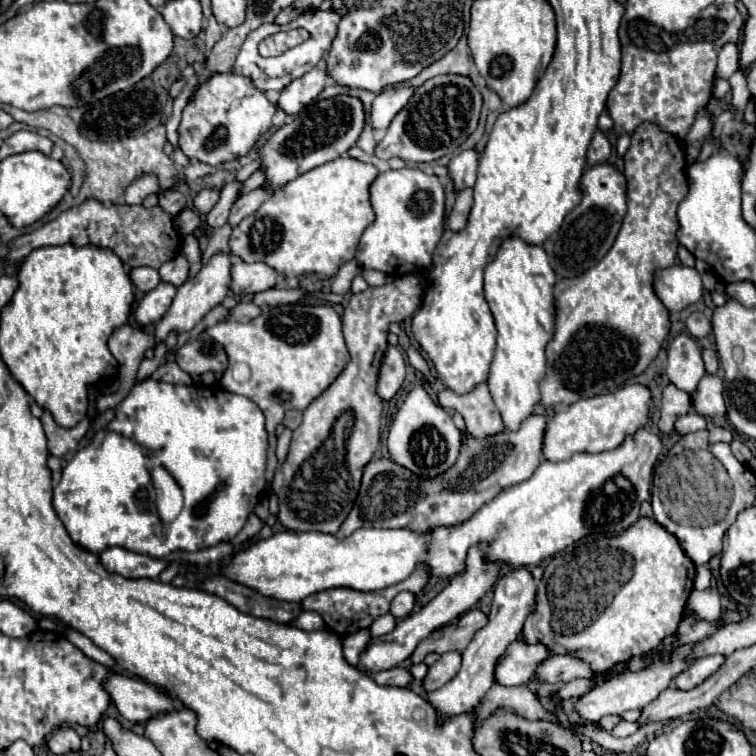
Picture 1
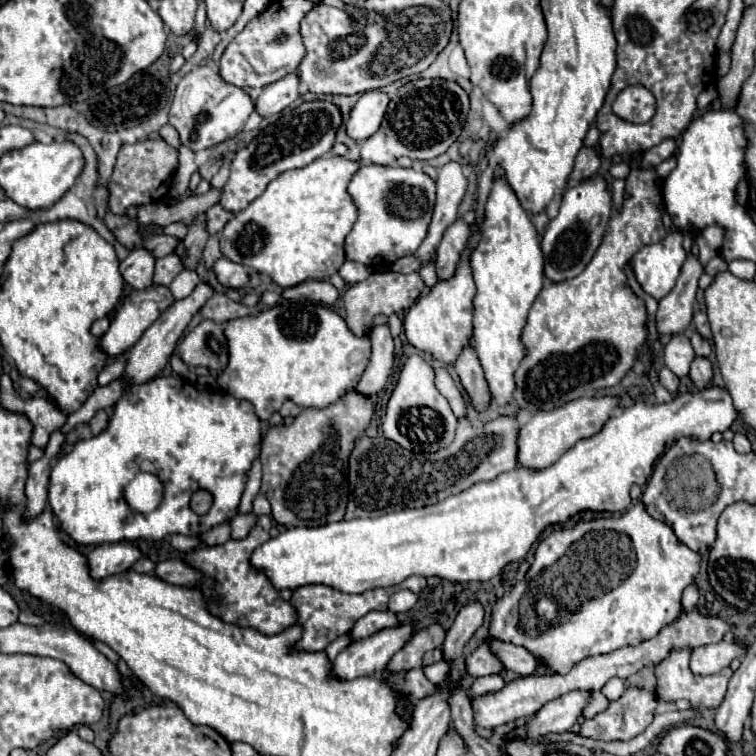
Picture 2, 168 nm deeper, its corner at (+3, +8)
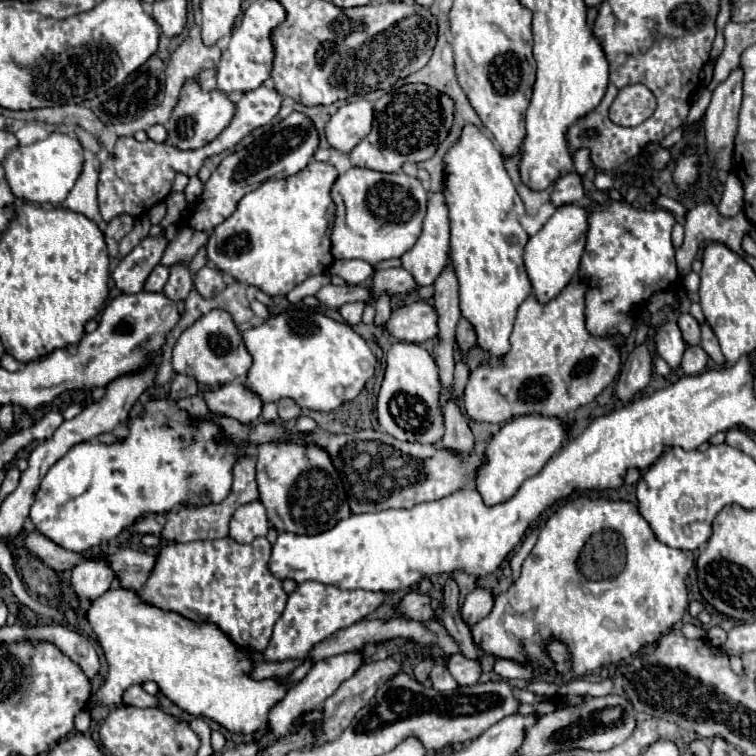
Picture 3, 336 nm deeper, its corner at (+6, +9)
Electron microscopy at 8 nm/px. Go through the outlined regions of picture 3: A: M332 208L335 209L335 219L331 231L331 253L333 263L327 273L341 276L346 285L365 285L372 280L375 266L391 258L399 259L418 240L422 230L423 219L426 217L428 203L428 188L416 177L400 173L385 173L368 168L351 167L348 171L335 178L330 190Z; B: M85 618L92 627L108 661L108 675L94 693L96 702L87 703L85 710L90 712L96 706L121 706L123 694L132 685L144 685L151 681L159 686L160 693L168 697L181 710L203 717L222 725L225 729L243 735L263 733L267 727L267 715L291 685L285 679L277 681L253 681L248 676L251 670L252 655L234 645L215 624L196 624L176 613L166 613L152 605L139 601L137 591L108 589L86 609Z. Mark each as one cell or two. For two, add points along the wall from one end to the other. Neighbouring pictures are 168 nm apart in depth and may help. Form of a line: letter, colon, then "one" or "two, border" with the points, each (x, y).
A: two, border (334, 260), (359, 258), (367, 261), (373, 267)
B: one

